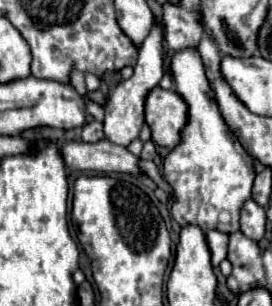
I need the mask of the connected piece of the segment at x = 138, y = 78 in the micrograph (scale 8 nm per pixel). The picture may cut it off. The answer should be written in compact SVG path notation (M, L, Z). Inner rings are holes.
M153 25L149 37L139 47L139 59L137 59L133 75L111 91L109 105L105 105L105 121L103 121L103 133L105 133L107 141L129 147L129 143L139 137L139 131L143 127L145 97L147 97L149 89L159 85L159 81L163 77L163 43L161 41L163 41L163 27Z

